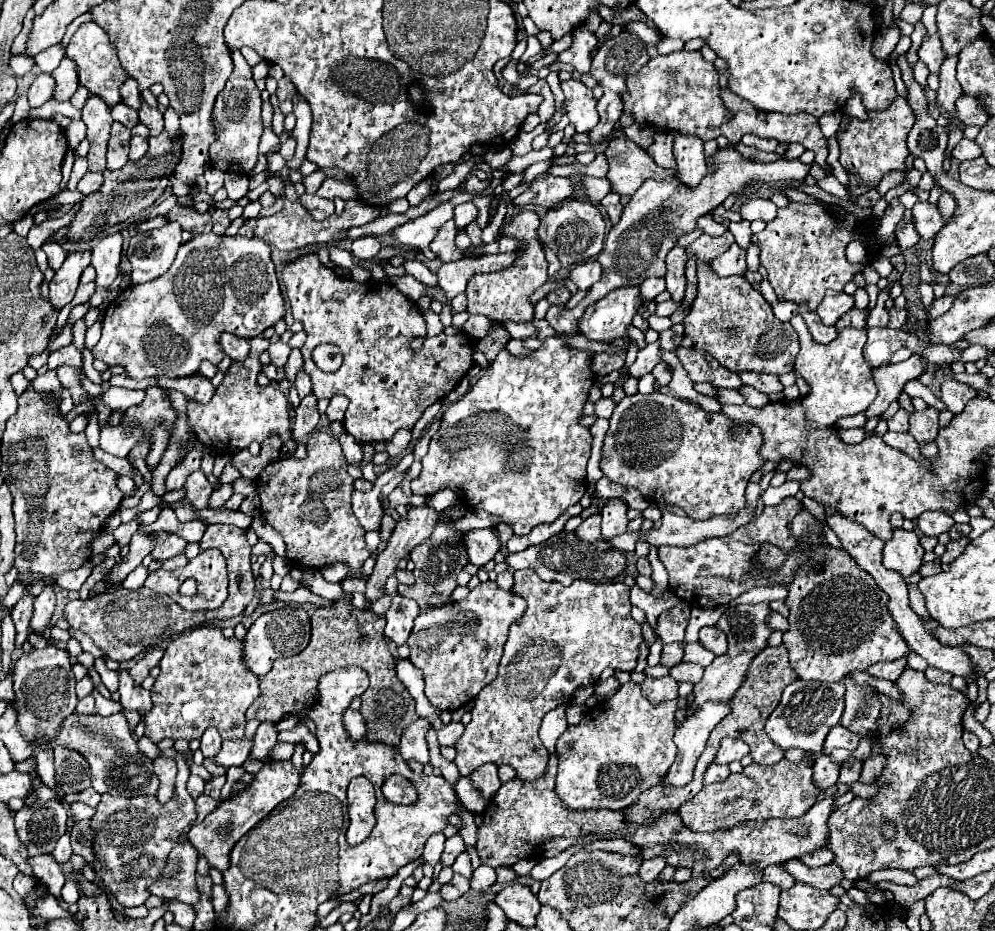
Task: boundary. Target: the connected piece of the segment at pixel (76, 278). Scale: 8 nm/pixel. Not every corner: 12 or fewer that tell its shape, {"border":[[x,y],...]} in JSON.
{"border":[[90,252],[68,254],[48,286],[56,310],[74,298]]}

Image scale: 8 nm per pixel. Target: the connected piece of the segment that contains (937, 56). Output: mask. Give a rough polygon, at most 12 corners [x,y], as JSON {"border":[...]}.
{"border":[[938,34],[924,36],[918,56],[932,74],[946,60]]}

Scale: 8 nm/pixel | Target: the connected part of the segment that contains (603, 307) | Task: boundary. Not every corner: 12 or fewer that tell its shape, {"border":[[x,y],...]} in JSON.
{"border":[[636,286],[586,308],[578,330],[598,342],[622,338],[640,304]]}

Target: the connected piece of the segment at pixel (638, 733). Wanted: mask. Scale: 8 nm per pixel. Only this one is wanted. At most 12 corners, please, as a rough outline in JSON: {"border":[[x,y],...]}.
{"border":[[634,682],[558,738],[570,808],[628,808],[676,756]]}

